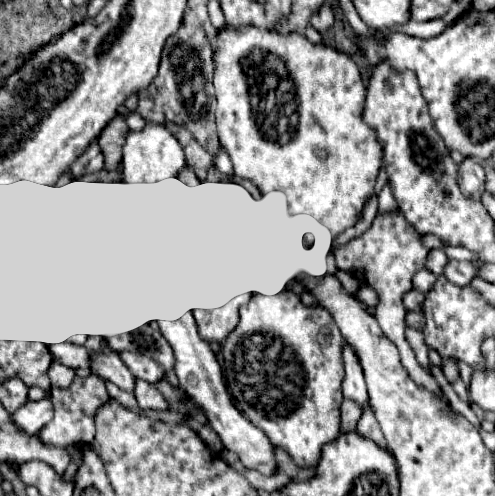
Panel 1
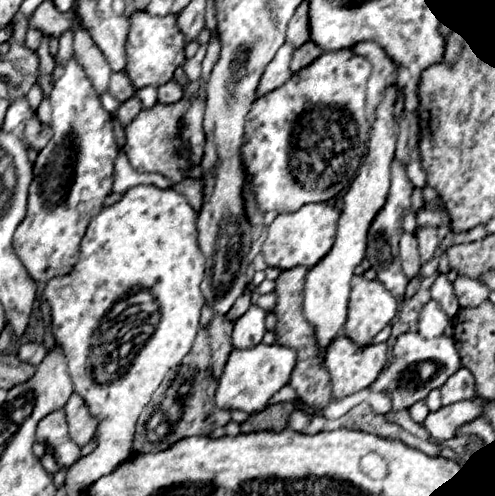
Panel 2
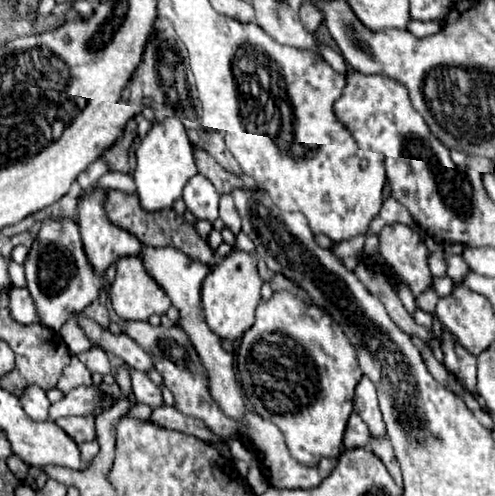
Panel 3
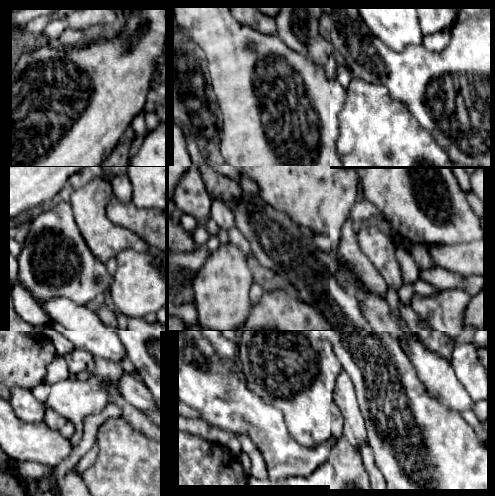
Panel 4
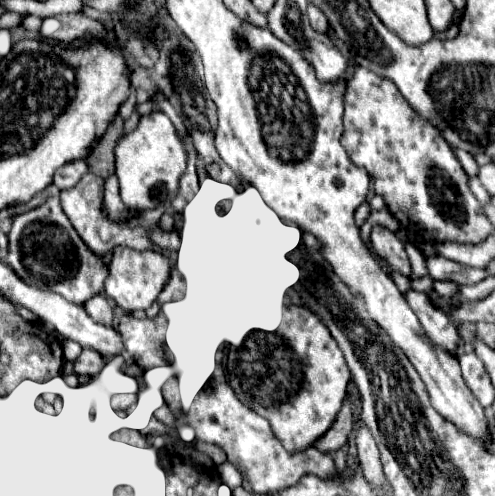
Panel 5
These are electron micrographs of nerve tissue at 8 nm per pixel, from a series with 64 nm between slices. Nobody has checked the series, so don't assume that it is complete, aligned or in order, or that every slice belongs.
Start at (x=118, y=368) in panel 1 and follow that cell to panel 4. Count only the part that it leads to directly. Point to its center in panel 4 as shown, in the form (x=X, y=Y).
(x=136, y=392)

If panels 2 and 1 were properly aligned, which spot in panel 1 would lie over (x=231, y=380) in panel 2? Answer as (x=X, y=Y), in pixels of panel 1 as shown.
(x=164, y=144)

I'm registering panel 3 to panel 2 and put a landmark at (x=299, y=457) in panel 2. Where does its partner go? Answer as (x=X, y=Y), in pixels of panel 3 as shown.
(x=75, y=141)

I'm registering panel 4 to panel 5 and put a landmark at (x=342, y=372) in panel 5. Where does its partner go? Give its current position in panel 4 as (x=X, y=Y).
(x=333, y=364)

